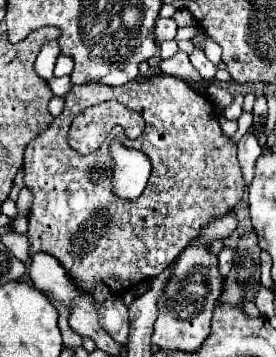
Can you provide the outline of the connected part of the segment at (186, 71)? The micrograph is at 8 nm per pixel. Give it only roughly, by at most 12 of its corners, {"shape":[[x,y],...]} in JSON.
{"shape":[[185,52],[161,60],[161,72],[187,84],[203,78]]}

